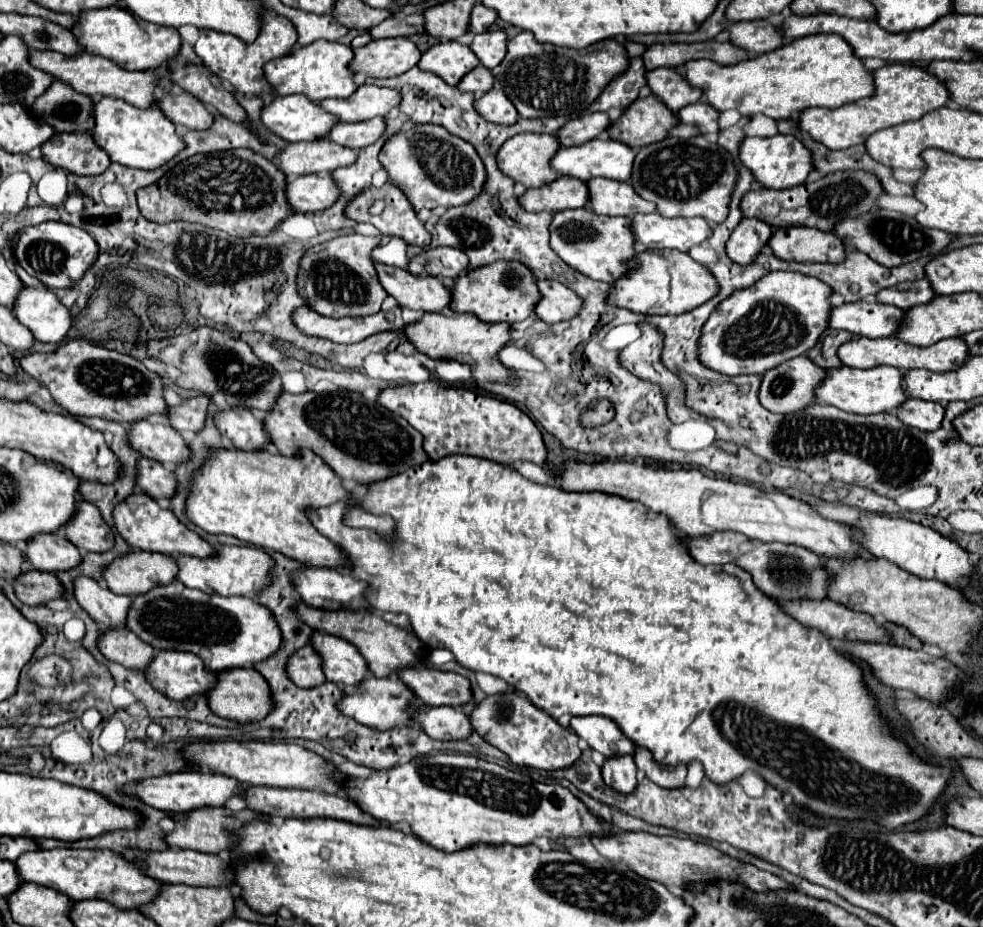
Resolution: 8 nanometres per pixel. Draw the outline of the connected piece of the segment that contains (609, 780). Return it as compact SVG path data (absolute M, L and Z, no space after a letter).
M611 757L601 767L603 781L619 793L633 793L637 787L637 767L633 757Z

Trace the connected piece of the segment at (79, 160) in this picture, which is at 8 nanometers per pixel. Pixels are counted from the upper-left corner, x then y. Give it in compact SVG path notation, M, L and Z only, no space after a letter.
M55 133L49 141L45 141L41 145L41 153L43 157L53 165L53 167L61 167L61 169L67 169L69 173L73 175L99 175L107 169L107 165L111 163L107 153L103 153L93 141L91 141L91 135L89 133Z

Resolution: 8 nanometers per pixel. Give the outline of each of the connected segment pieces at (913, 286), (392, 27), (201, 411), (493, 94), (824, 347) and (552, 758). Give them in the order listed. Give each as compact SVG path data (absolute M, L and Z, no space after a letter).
M927 279L915 281L915 283L903 283L901 291L891 287L891 289L883 289L881 293L877 293L877 301L881 303L893 303L901 309L911 309L915 305L923 305L929 303L933 299L933 289L929 285Z
M411 15L411 17L389 17L381 21L379 25L367 29L371 39L383 39L383 37L409 37L413 33L423 33L423 15Z
M199 395L193 399L187 399L183 405L179 407L171 407L169 409L169 419L171 425L179 431L179 433L199 433L205 427L205 417L207 417L207 409L209 409L209 397Z
M491 89L479 99L475 99L473 105L475 105L475 111L491 123L513 125L517 121L517 111L513 109L513 103L501 91Z
M837 329L827 331L825 337L823 337L813 349L807 351L807 357L809 357L815 365L819 365L819 367L823 367L823 369L841 367L841 361L835 359L835 349L837 349L843 341L849 341L849 339L853 339L853 333L837 331Z
M489 695L475 707L471 723L485 741L501 749L515 765L521 767L555 771L571 767L581 757L581 749L577 747L579 737L573 731L563 729L553 717L531 705L523 695Z

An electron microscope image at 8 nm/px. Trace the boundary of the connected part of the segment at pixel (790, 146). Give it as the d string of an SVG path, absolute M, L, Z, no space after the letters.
M793 135L775 137L745 137L739 145L739 161L753 173L755 181L765 189L789 189L801 185L811 171L811 155Z

